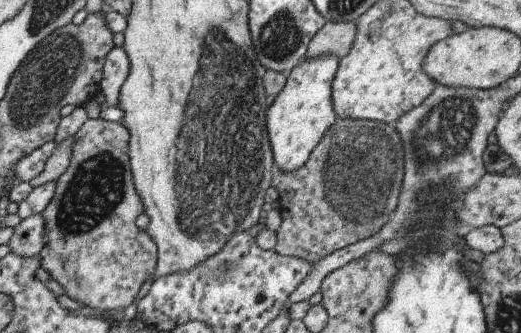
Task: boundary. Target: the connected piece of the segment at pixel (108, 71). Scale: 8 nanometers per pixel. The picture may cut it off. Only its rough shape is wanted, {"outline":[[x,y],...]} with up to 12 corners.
{"outline":[[123,46],[106,55],[100,89],[106,107],[118,107],[130,70]]}

